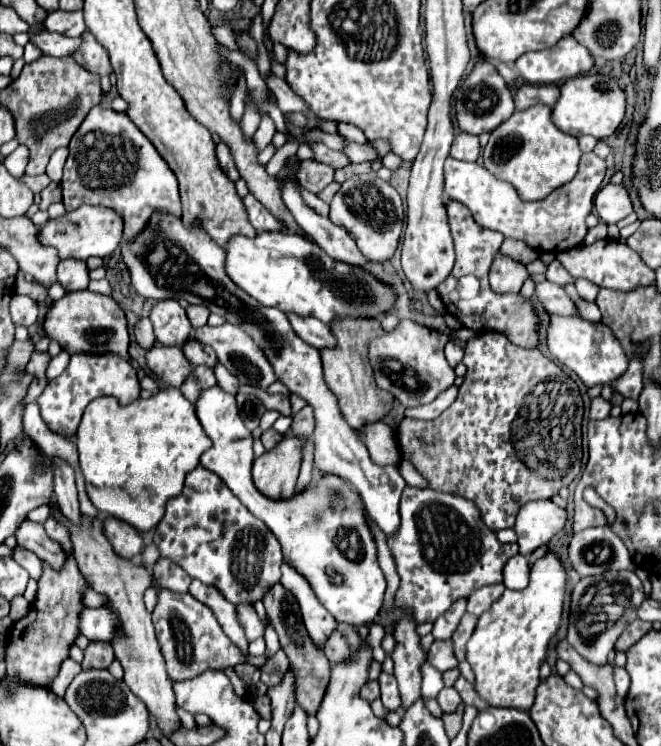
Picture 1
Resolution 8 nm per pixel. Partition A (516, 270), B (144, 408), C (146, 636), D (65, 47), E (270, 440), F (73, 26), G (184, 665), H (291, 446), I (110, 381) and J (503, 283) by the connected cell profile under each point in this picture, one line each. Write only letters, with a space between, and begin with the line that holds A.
A J
B
C
D
E
F
G
H
I

